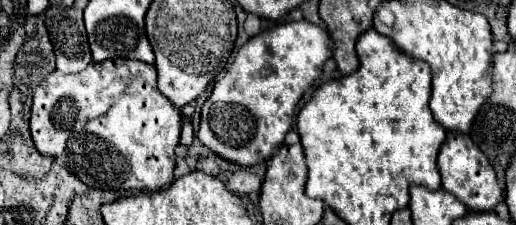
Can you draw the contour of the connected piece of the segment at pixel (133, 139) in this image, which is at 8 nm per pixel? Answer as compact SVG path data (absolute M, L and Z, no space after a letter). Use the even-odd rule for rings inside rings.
M104 60L100 64L90 62L86 70L78 72L78 74L62 74L62 72L52 72L44 84L40 84L34 90L34 104L32 104L32 118L30 118L30 130L32 130L32 140L36 144L36 148L42 148L44 156L52 156L52 158L62 158L66 162L66 168L70 172L74 172L84 184L92 186L92 188L100 188L100 190L160 190L168 184L172 184L174 180L174 148L178 146L180 140L180 112L174 108L174 104L168 102L168 98L156 88L156 68L152 64L144 64L140 60ZM126 66L128 68L128 76L120 76L118 68Z

